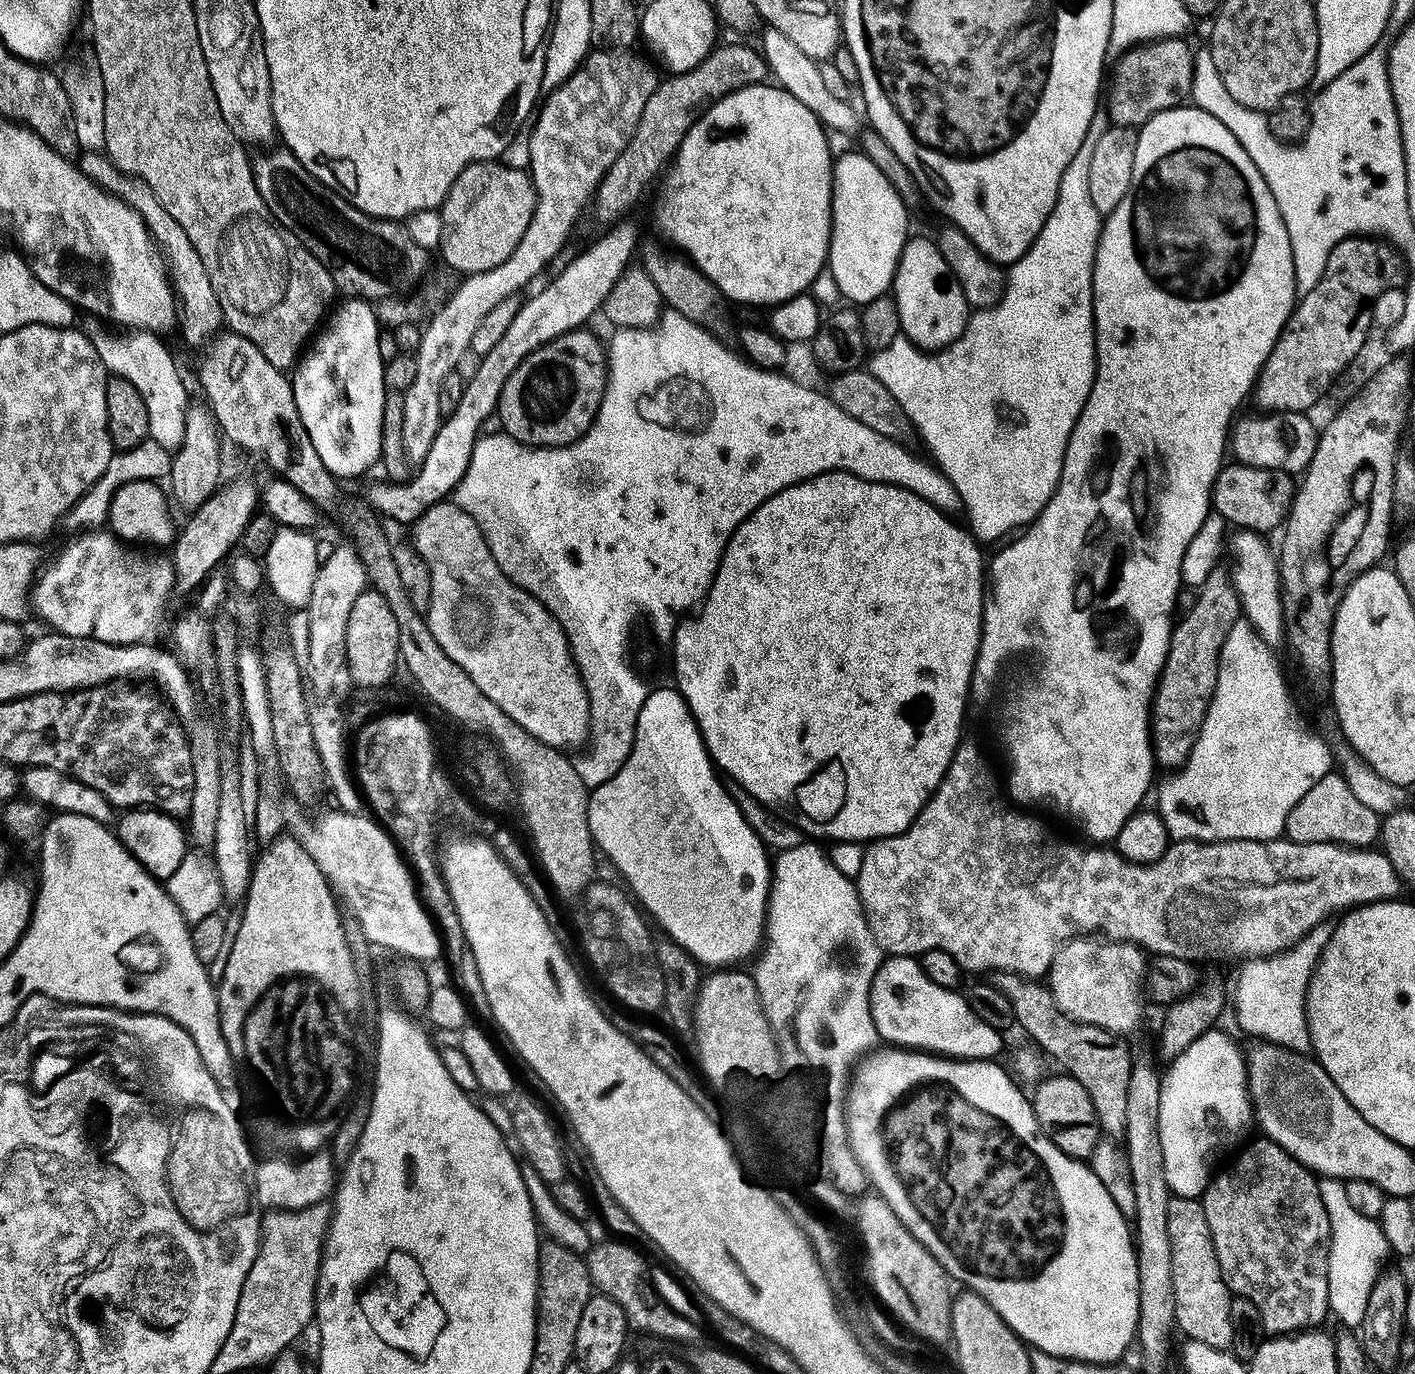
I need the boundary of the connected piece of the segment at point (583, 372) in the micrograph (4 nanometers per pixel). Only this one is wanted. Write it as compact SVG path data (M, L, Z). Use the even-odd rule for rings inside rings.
M577 330L567 332L538 350L534 350L510 374L500 392L498 417L507 435L513 436L520 444L530 444L534 448L564 448L588 433L596 420L596 411L608 387L608 357L605 345L592 332Z

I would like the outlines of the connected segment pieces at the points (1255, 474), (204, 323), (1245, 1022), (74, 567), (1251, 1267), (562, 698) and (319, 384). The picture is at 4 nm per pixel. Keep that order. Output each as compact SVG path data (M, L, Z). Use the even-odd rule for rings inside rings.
M1230 462L1223 465L1212 484L1213 511L1232 523L1236 528L1247 528L1268 534L1268 531L1279 529L1287 517L1294 495L1294 484L1291 479L1262 467Z
M81 151L78 166L99 188L127 202L142 218L149 235L152 236L152 240L160 250L160 255L164 257L172 290L178 301L179 331L184 331L184 336L188 340L211 341L225 327L224 311L220 300L216 297L216 291L210 286L206 266L202 266L202 258L198 258L198 250L194 250L194 242L186 238L186 230L182 230L182 226L174 222L166 206L158 202L154 190L150 190L150 186L141 176L129 176L128 173L121 172L120 167L114 161L109 160L103 151Z
M1325 922L1314 926L1292 948L1275 952L1272 956L1257 956L1239 965L1240 977L1236 980L1236 1020L1240 1028L1261 1041L1307 1053L1310 1048L1307 1022L1308 983L1324 947L1330 942L1333 925Z
M84 530L79 533L56 557L53 558L52 564L45 563L42 571L35 577L34 583L30 589L30 608L34 613L37 612L42 619L49 625L51 631L60 633L61 636L73 636L74 638L82 638L83 640L97 640L98 642L106 642L107 644L143 644L151 641L152 631L156 628L156 623L164 616L164 607L168 604L168 599L174 596L174 585L176 576L172 572L172 561L167 555L151 556L151 551L140 550L144 552L135 552L135 547L129 546L127 543L121 542L117 537L109 534L104 530Z
M1259 1138L1225 1172L1217 1171L1208 1181L1208 1188L1204 1191L1202 1203L1206 1210L1206 1226L1210 1226L1210 1238L1214 1242L1214 1250L1218 1254L1218 1266L1222 1270L1222 1278L1226 1282L1228 1291L1233 1296L1241 1296L1254 1306L1258 1306L1258 1314L1263 1331L1268 1334L1291 1334L1297 1330L1308 1330L1313 1326L1320 1326L1324 1319L1329 1319L1328 1307L1328 1259L1332 1245L1332 1231L1330 1218L1326 1214L1326 1206L1322 1206L1320 1180L1308 1170L1302 1162L1298 1162L1280 1145L1270 1139Z
M441 502L432 504L414 521L410 531L412 531L410 543L412 547L418 550L418 554L426 562L426 566L432 575L432 597L430 598L426 619L430 626L430 634L434 634L434 639L438 642L438 646L442 646L442 650L446 650L449 658L454 662L458 662L458 666L462 666L462 670L466 670L466 674L470 674L474 686L478 686L478 690L482 690L482 694L486 694L486 698L490 698L490 702L494 702L506 715L514 718L514 722L518 722L518 726L522 726L522 730L526 730L531 736L538 738L543 744L548 744L552 748L569 750L568 748L577 747L576 749L579 749L590 735L588 695L584 689L580 671L576 669L576 663L572 657L566 634L562 630L560 623L552 617L550 610L541 600L535 600L525 588L519 588L514 581L508 579L508 575L500 569L496 559L492 557L490 546L486 542L482 530L476 525L475 518L470 514L466 514L466 510L462 510L456 503Z
M348 298L343 302L345 304L336 313L333 311L327 317L326 323L319 329L318 335L311 341L302 359L295 365L296 376L291 377L294 402L298 406L302 426L306 426L306 434L310 434L310 442L314 442L314 450L318 450L318 458L322 458L326 470L330 470L337 478L360 476L375 460L377 463L381 459L386 395L386 361L378 352L378 336L382 325L376 320L375 307L363 298Z

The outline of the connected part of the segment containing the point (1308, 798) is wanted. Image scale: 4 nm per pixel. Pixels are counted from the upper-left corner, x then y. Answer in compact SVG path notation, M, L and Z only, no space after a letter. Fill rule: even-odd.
M1340 774L1323 776L1290 810L1284 831L1295 844L1343 844L1350 848L1368 848L1377 843L1381 817L1365 803L1354 798Z

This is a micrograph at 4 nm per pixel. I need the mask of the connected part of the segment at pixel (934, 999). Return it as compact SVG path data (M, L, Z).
M889 955L881 963L870 986L870 1014L874 1018L877 1037L892 1046L958 1060L992 1060L1000 1052L1001 1033L995 1028L981 1024L978 1014L974 1014L967 999L959 991L930 982L930 978L926 978L922 970L919 959L910 956Z

